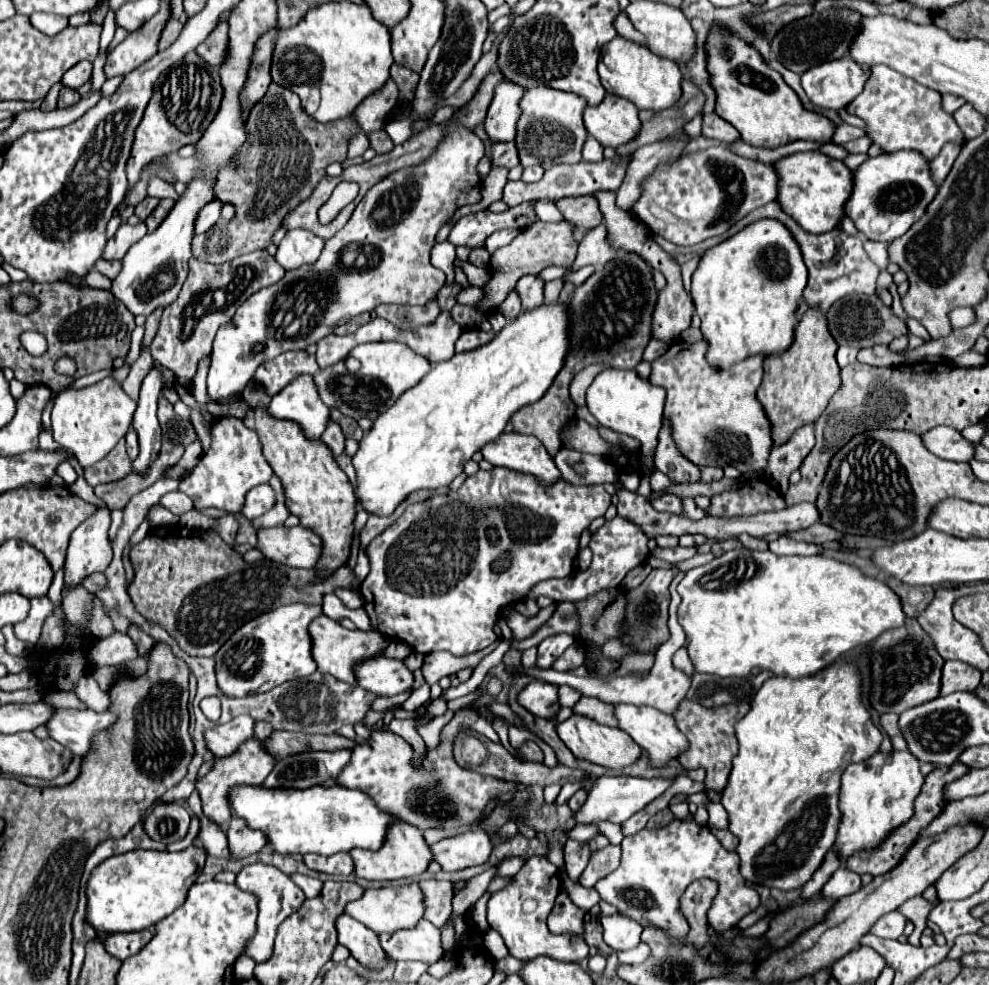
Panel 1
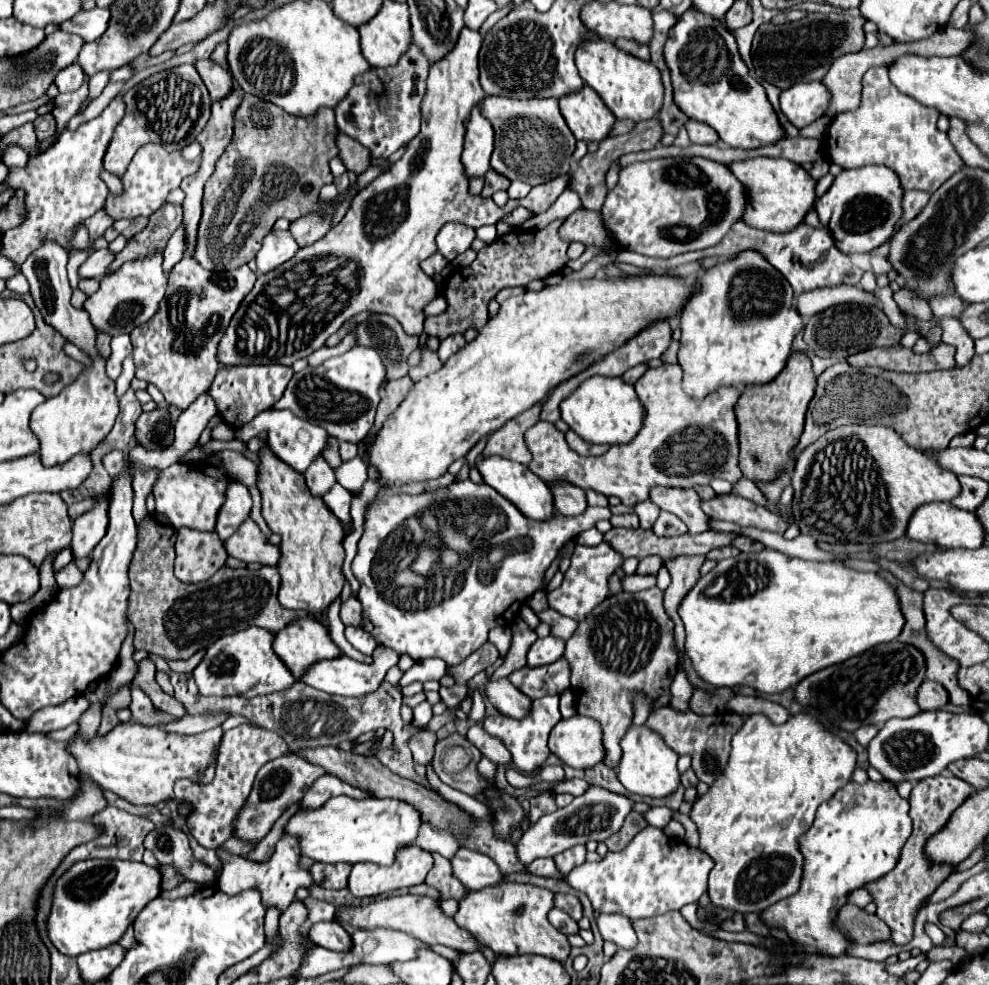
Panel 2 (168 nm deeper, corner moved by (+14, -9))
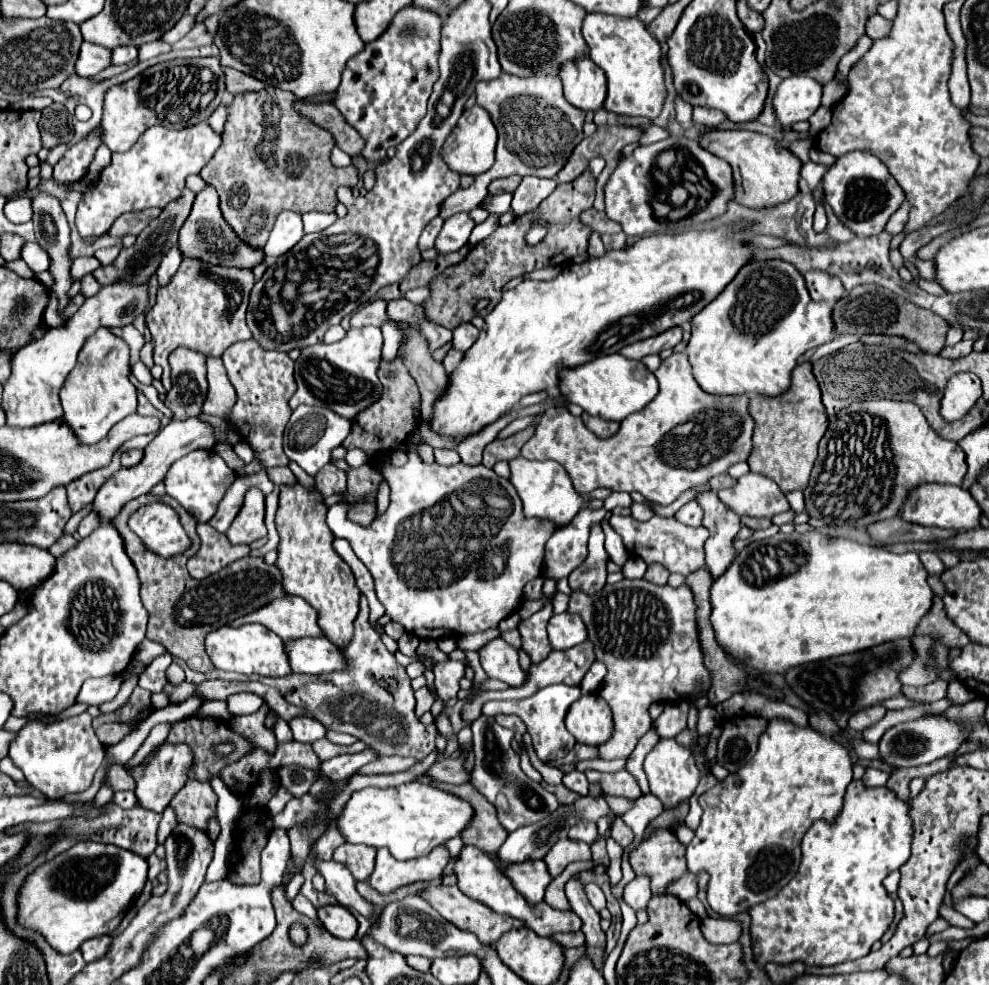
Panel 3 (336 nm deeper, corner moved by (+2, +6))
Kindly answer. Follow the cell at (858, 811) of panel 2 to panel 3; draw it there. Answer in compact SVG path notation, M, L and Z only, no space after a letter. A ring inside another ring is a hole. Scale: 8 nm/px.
M852 780L846 788L844 806L836 820L816 820L804 834L800 872L778 896L750 908L750 932L754 938L756 960L760 964L790 964L794 960L802 960L808 966L832 966L866 956L870 946L882 938L892 922L894 902L886 894L882 880L910 858L912 832L910 802L900 800L896 792L886 786L866 788L862 780Z

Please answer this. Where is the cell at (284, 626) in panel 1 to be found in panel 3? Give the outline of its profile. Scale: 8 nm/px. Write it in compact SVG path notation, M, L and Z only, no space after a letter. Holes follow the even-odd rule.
M242 624L238 628L218 628L206 636L206 652L212 664L220 670L232 670L240 674L260 674L260 676L288 676L292 674L284 642L260 624Z

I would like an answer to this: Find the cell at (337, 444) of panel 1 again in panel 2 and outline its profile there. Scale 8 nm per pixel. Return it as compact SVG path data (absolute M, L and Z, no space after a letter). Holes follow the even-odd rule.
M318 457L310 467L308 471L304 473L306 477L306 485L310 489L310 493L314 497L324 497L330 487L336 483L336 477L334 477L334 471L330 469L330 465L324 461L324 457Z

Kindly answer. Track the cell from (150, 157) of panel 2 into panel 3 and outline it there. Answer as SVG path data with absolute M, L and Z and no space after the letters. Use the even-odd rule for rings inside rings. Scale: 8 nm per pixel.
M206 122L178 132L164 126L148 128L134 144L134 148L124 154L112 154L112 164L102 172L96 190L84 194L76 212L78 232L84 238L96 238L106 234L114 220L126 212L138 212L150 206L164 208L168 202L176 200L182 194L186 176L200 174L200 170L210 162L218 148L220 134L214 134Z

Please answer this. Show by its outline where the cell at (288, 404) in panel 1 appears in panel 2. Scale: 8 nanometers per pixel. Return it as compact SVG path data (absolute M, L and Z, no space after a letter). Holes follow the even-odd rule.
M274 409L262 411L260 415L254 417L252 423L239 427L234 433L236 433L236 439L247 443L262 431L268 433L268 449L298 473L304 473L308 469L308 465L324 453L324 449L328 445L328 437L330 437L322 427L308 423L308 421L292 415L290 411L274 411Z

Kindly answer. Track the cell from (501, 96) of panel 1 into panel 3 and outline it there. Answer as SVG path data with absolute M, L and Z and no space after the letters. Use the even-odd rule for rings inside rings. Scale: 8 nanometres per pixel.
M478 104L468 108L462 118L458 120L458 126L454 128L452 136L446 140L444 148L442 148L442 156L448 164L448 168L452 168L458 174L472 174L478 176L486 170L492 168L494 164L494 150L496 150L496 138L498 132L492 124L492 118L488 112L484 112L484 108L480 108Z

